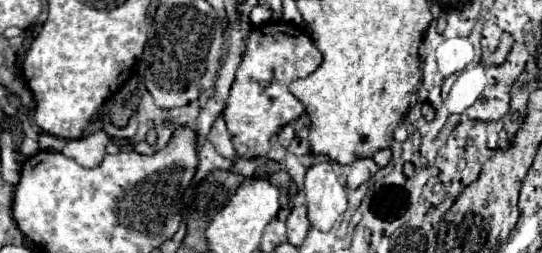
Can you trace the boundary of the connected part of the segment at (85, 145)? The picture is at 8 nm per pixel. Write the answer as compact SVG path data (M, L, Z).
M104 130L94 132L90 136L78 138L78 140L68 140L64 146L64 154L76 160L84 168L94 168L98 166L104 156L106 156L106 144L110 142L108 134Z

